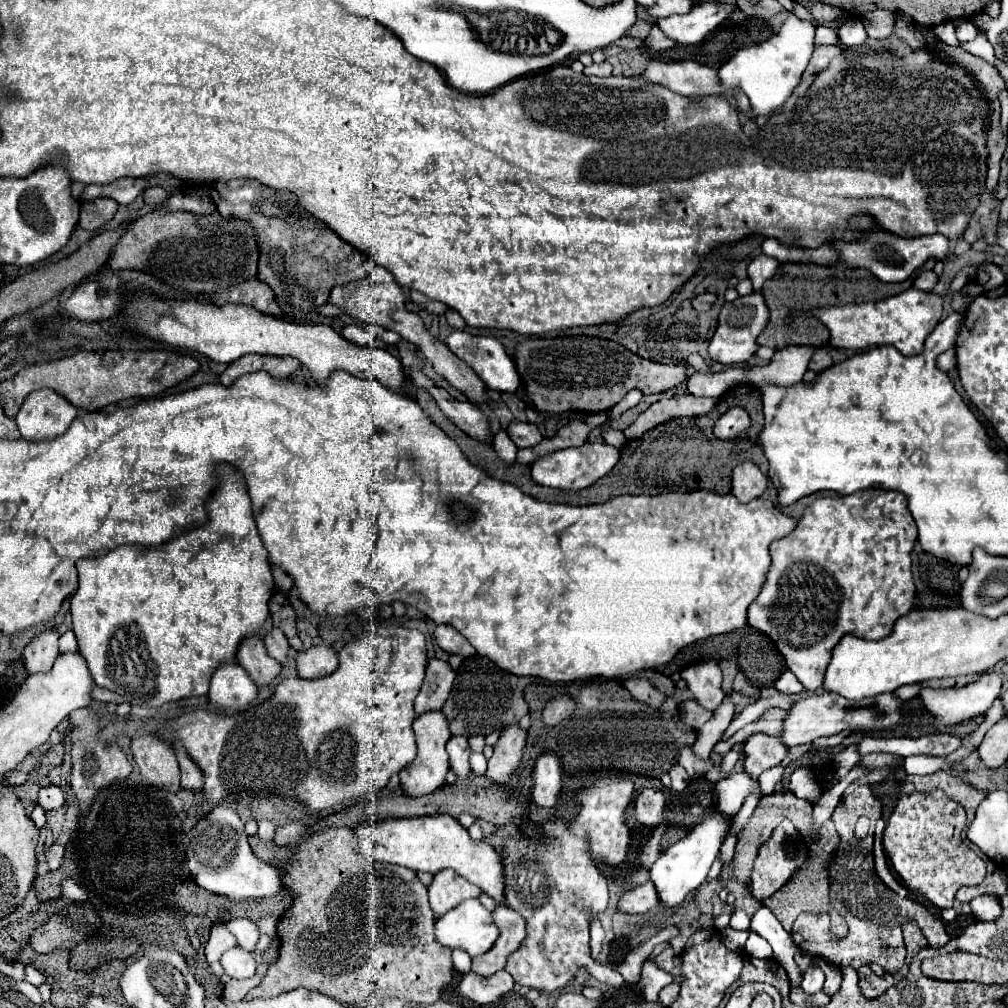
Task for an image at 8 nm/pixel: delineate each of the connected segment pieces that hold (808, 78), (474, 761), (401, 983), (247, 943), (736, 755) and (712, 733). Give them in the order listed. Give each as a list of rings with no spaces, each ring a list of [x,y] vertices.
[[[815,46],[813,50],[813,56],[809,60],[809,66],[805,68],[805,74],[803,74],[803,80],[799,82],[799,86],[803,86],[803,92],[799,96],[803,96],[807,92],[807,88],[811,86],[811,82],[815,80],[817,72],[821,72],[823,68],[829,66],[831,58],[835,58],[837,54],[841,52],[839,46]]]
[[[471,754],[471,770],[475,776],[485,776],[485,770],[487,770],[487,760],[483,754]]]
[[[287,822],[283,826],[277,828],[275,832],[275,844],[279,846],[289,846],[295,850],[295,862],[293,866],[287,866],[287,868],[279,868],[281,870],[281,878],[283,878],[283,884],[295,892],[295,902],[293,906],[281,916],[281,922],[279,922],[279,940],[281,940],[281,954],[277,958],[275,964],[269,966],[267,970],[267,976],[263,978],[263,982],[259,986],[255,986],[253,990],[249,990],[245,994],[245,1000],[253,1000],[253,998],[273,998],[277,994],[283,994],[283,992],[289,992],[289,990],[295,990],[295,988],[307,988],[307,990],[317,990],[321,994],[327,994],[339,1002],[363,1002],[363,1000],[381,1000],[381,998],[401,998],[401,1000],[407,1000],[407,1002],[413,1002],[413,1004],[431,1004],[431,1002],[437,1002],[439,996],[441,996],[441,990],[445,984],[451,982],[451,972],[453,972],[453,962],[451,962],[451,948],[445,948],[437,942],[435,938],[435,916],[433,916],[433,910],[429,908],[429,900],[427,900],[427,888],[419,882],[417,874],[409,868],[403,868],[403,866],[395,866],[395,864],[383,864],[383,862],[375,862],[373,858],[365,858],[361,852],[357,852],[357,844],[353,840],[347,840],[347,838],[357,838],[353,834],[351,828],[327,828],[323,832],[317,832],[305,840],[301,840],[301,834],[305,832],[305,826],[299,824],[299,822]]]
[[[237,918],[237,920],[231,920],[225,924],[237,938],[239,946],[247,952],[255,952],[255,946],[257,946],[257,940],[259,940],[259,930],[257,930],[257,924],[249,918]]]
[[[730,750],[728,753],[726,753],[718,766],[719,779],[717,782],[724,780],[733,770],[733,766],[739,762],[739,760],[743,760],[743,754],[741,754],[739,750]]]
[[[725,696],[721,706],[713,712],[713,716],[701,726],[697,742],[693,746],[693,752],[701,758],[707,758],[713,750],[713,746],[721,740],[721,734],[727,730],[731,720],[735,718],[735,702],[731,696]]]

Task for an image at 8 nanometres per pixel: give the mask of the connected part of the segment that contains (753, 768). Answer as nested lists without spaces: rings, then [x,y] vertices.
[[[755,734],[741,746],[741,750],[747,756],[745,772],[755,780],[759,778],[761,772],[781,764],[781,760],[789,754],[789,748],[779,738],[773,738],[767,734]]]

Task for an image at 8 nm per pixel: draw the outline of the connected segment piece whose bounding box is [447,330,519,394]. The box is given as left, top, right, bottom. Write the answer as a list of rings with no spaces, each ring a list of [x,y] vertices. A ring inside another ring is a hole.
[[[457,330],[447,338],[447,346],[473,368],[489,390],[509,394],[517,392],[519,376],[515,372],[515,364],[505,354],[499,340],[489,336],[471,336]]]

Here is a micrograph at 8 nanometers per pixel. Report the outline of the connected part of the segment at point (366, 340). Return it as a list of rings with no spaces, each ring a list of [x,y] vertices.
[[[355,324],[353,326],[345,326],[341,334],[343,334],[343,338],[347,338],[349,342],[353,342],[357,346],[369,346],[371,340],[373,340],[373,336],[365,328],[355,326]]]

